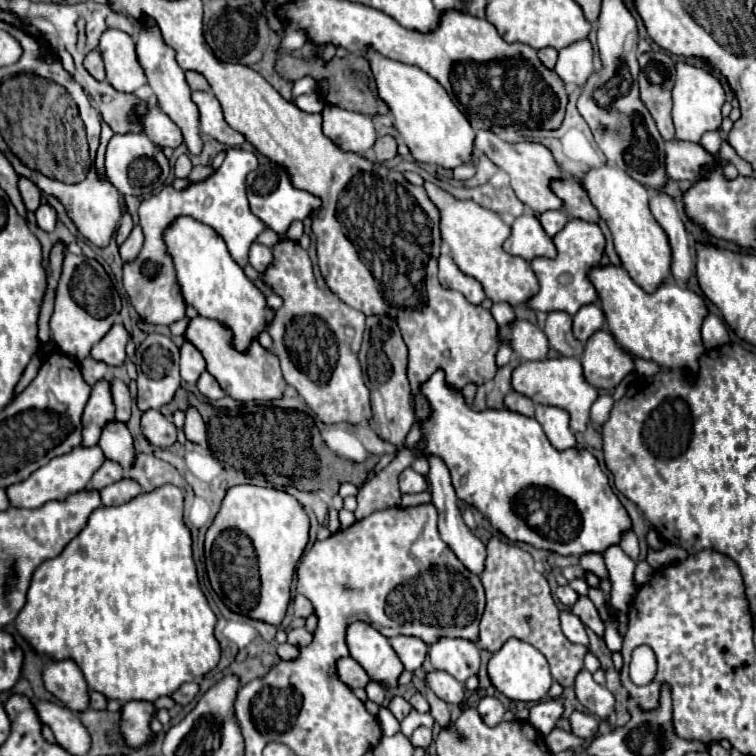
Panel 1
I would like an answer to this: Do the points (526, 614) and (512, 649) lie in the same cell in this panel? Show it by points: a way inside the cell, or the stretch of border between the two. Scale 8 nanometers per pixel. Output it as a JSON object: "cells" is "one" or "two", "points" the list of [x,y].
{"cells":"two","points":[[493,654],[499,651],[502,645],[511,638],[529,643],[536,647],[548,660],[553,682]]}

